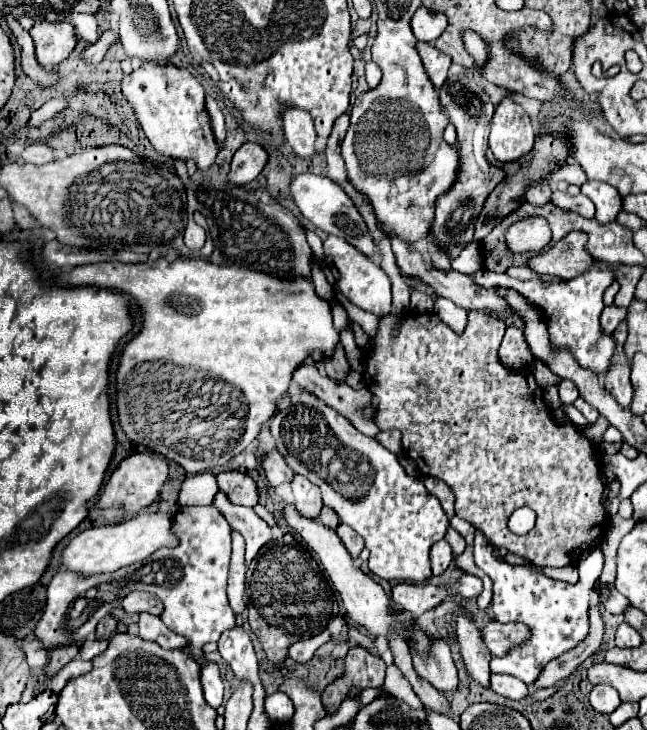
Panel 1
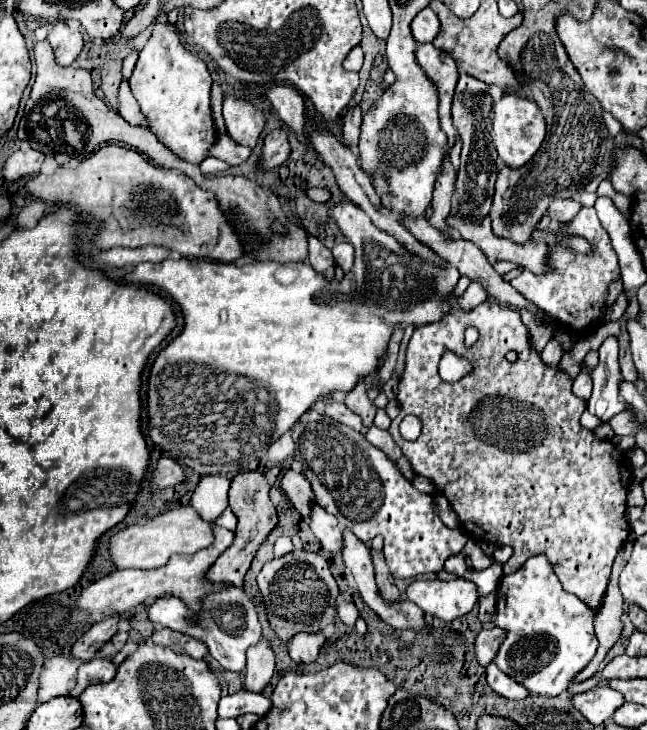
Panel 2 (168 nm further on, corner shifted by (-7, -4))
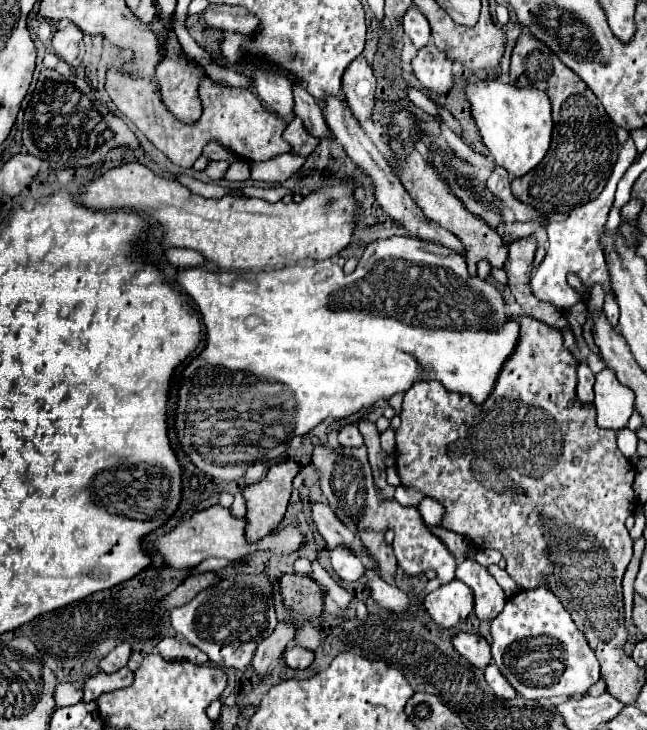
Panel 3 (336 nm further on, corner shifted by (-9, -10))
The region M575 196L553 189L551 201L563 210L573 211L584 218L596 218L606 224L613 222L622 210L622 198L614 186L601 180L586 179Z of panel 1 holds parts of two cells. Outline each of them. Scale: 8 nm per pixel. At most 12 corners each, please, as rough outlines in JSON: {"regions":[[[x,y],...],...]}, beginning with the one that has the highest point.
{"regions":[[[586,179],[580,185],[596,206],[595,218],[613,222],[622,210],[614,186]],[[553,189],[551,201],[563,210],[594,218],[596,206],[588,196]]]}

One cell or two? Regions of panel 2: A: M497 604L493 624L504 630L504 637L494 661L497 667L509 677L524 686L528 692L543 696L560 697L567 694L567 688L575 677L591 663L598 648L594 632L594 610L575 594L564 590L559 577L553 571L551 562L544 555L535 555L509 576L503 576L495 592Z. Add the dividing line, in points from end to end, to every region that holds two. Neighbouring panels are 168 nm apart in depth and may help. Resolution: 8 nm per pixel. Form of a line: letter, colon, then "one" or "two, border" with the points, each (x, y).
A: one

